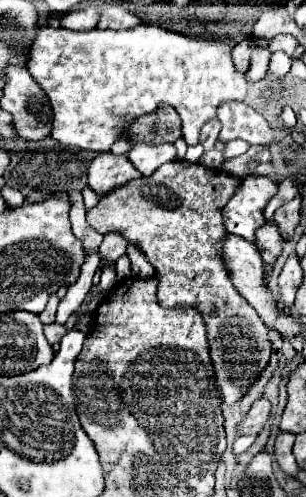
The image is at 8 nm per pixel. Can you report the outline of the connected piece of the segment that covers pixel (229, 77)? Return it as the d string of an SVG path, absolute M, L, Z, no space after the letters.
M137 25L131 29L123 29L123 31L115 31L115 29L91 29L91 31L71 31L71 29L53 29L53 27L39 27L37 29L37 39L35 45L31 47L29 53L29 63L27 69L31 73L31 77L35 77L35 81L39 83L39 87L47 93L55 119L53 119L53 131L51 137L57 139L61 145L65 147L81 147L87 151L95 151L95 153L109 153L111 145L115 143L115 139L121 135L121 129L135 117L139 115L151 115L158 108L159 103L169 103L175 107L175 111L181 115L183 121L183 135L187 145L197 145L199 143L199 131L205 125L205 121L213 119L217 115L217 107L223 101L243 101L245 93L247 93L247 81L245 77L236 71L231 61L231 49L233 49L233 41L231 39L199 39L199 37L185 37L179 33L171 33L165 31L157 25Z

